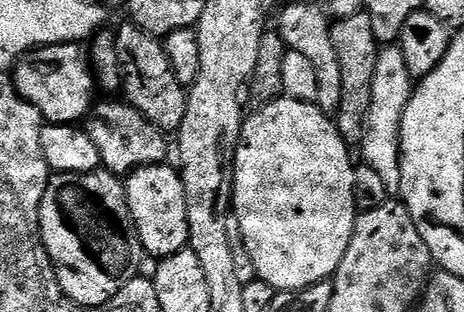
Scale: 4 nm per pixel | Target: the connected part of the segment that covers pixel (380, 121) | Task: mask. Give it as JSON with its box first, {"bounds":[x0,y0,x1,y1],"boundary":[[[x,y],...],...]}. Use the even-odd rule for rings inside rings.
{"bounds":[362,47,414,190],"boundary":[[[381,47],[376,53],[376,64],[372,67],[372,93],[362,160],[370,166],[370,170],[375,170],[382,177],[382,183],[390,190],[399,189],[400,186],[400,126],[413,91],[414,78],[406,70],[406,58],[402,58],[400,47]]]}

